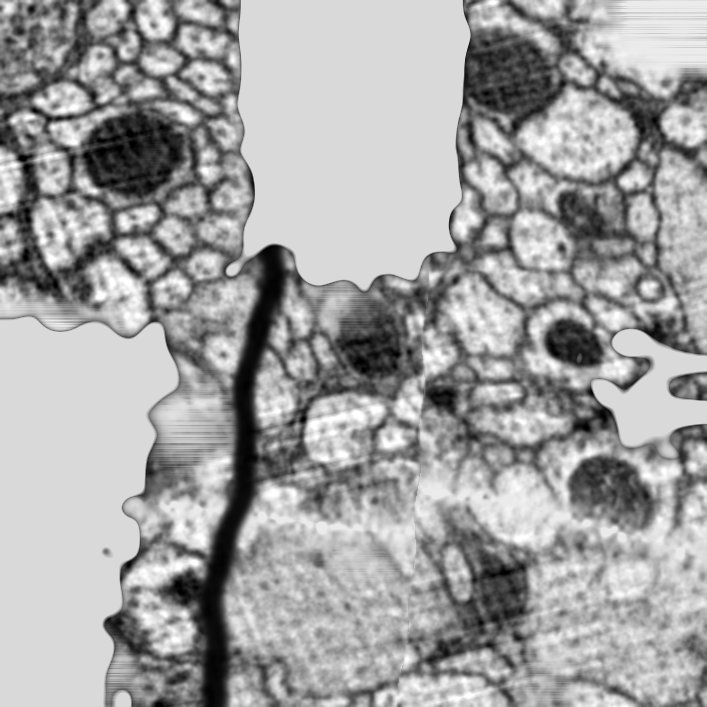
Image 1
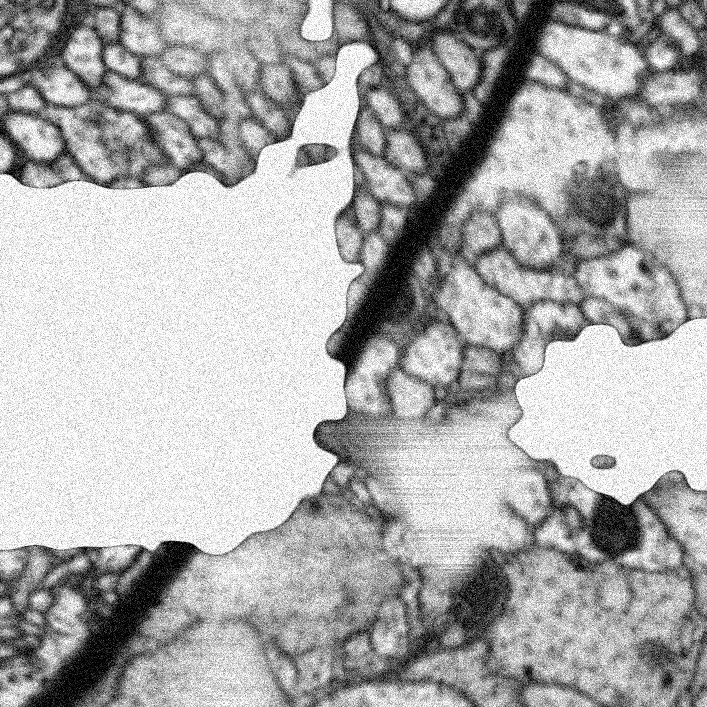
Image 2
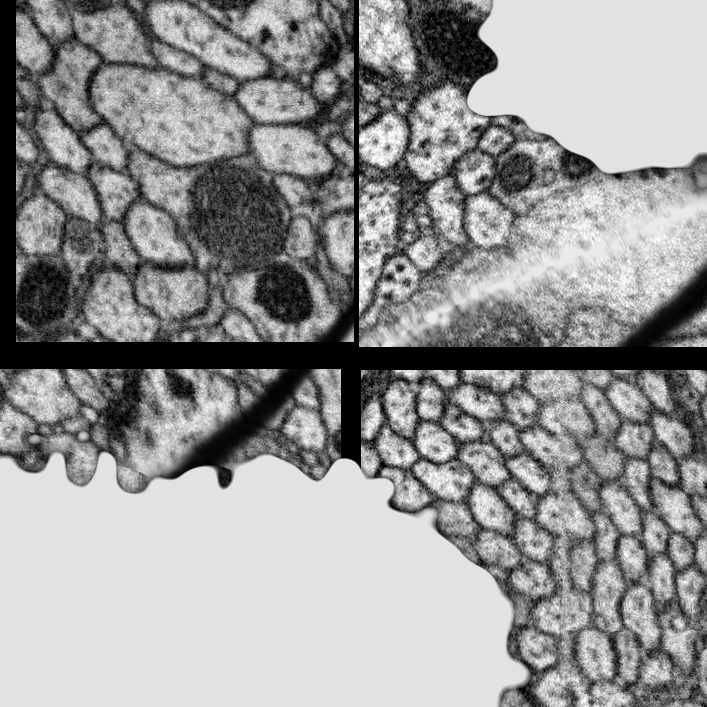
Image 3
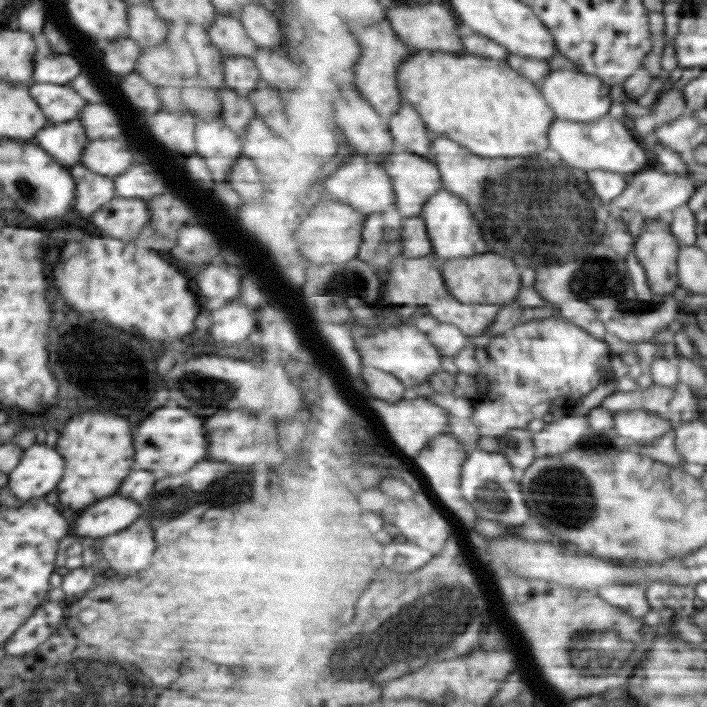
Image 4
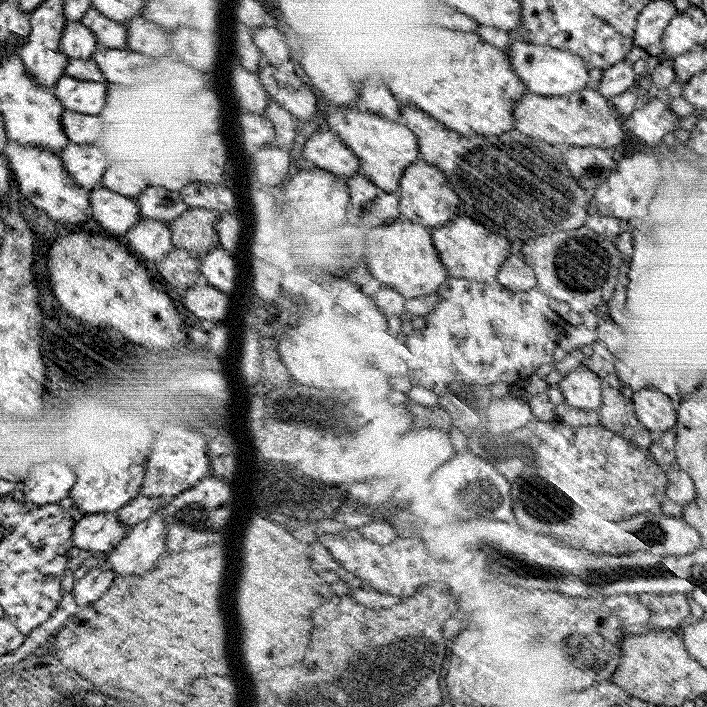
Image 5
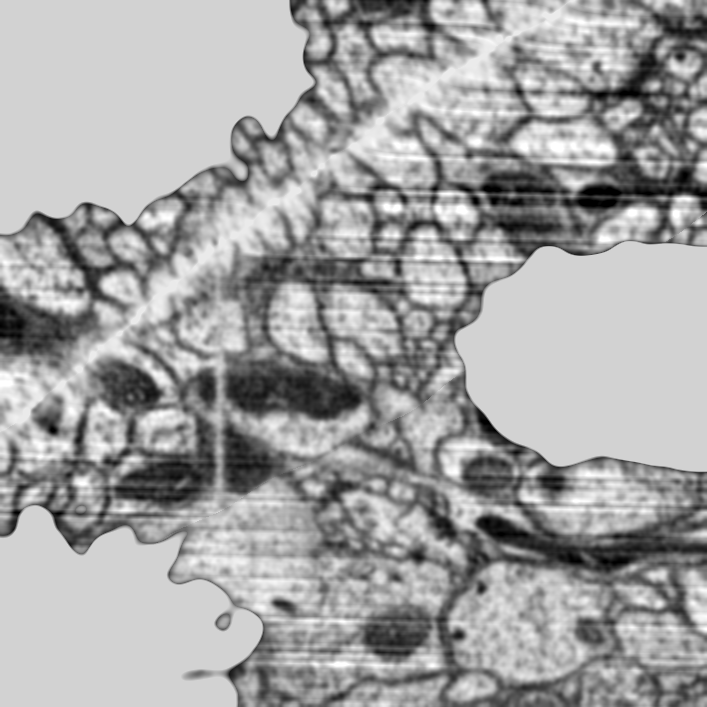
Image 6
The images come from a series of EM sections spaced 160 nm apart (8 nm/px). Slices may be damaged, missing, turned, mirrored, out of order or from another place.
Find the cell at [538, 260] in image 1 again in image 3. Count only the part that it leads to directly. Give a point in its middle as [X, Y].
[154, 233]

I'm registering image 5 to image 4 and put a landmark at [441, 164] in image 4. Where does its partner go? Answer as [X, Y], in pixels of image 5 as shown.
[433, 142]

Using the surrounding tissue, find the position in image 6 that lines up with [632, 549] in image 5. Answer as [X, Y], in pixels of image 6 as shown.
[653, 529]

